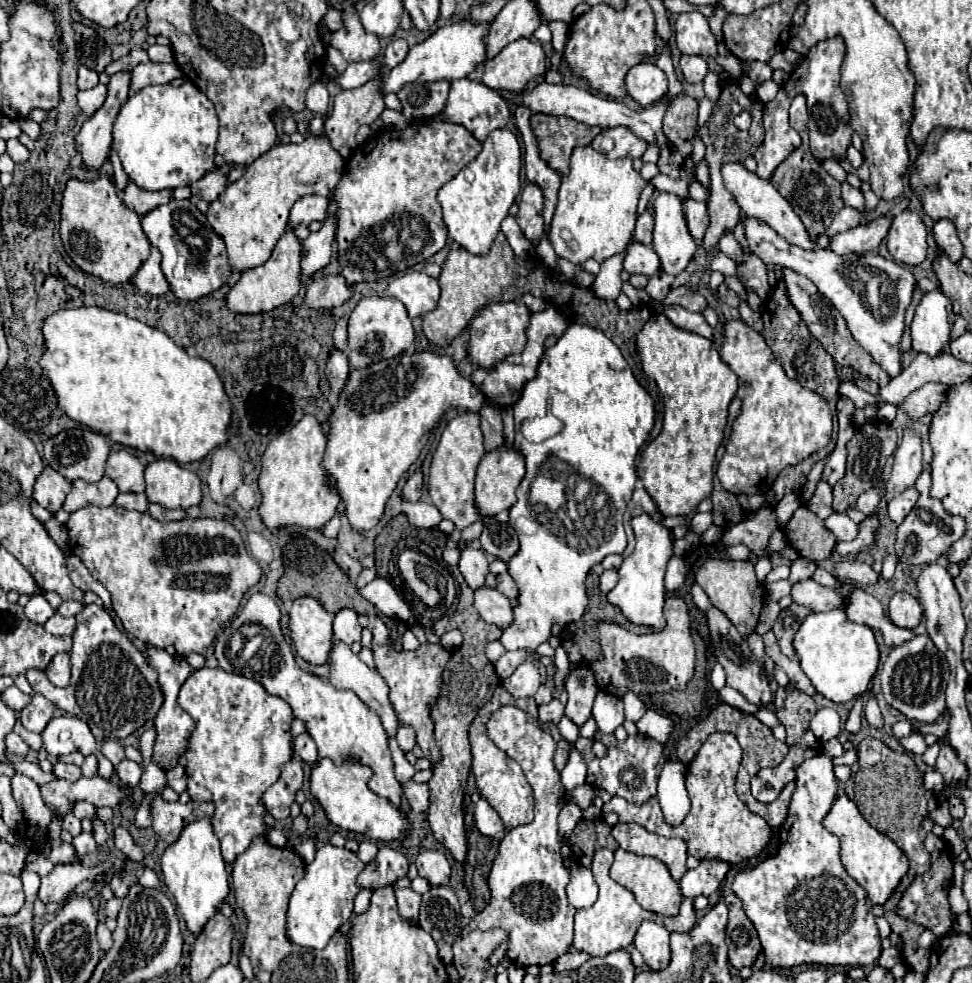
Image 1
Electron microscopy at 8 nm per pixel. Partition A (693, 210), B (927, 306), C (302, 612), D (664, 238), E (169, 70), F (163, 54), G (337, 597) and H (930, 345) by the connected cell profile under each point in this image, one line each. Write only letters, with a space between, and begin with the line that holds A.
A
B H
C
D
E
F
G

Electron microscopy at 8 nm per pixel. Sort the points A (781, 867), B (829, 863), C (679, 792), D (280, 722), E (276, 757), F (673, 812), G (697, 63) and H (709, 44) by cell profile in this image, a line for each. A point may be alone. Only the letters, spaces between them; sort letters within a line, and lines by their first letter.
A B
C F
D E
G
H

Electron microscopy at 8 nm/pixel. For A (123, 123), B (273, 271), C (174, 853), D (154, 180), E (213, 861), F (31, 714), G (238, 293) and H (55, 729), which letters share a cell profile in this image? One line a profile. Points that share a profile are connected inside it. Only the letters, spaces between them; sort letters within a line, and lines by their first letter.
A D
B G
C E
F
H

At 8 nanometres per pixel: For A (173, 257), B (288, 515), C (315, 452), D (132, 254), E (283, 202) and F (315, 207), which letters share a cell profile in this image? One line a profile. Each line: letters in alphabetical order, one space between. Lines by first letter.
A
B C
D
E
F

